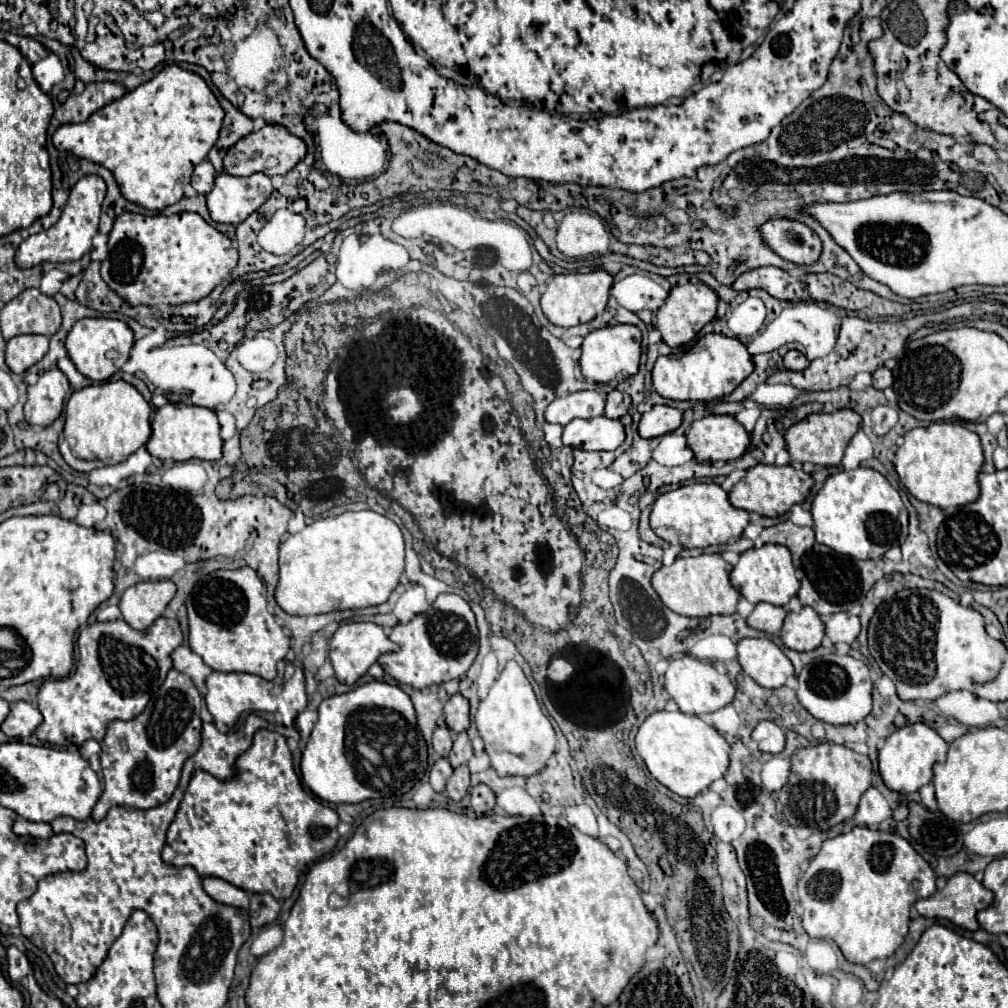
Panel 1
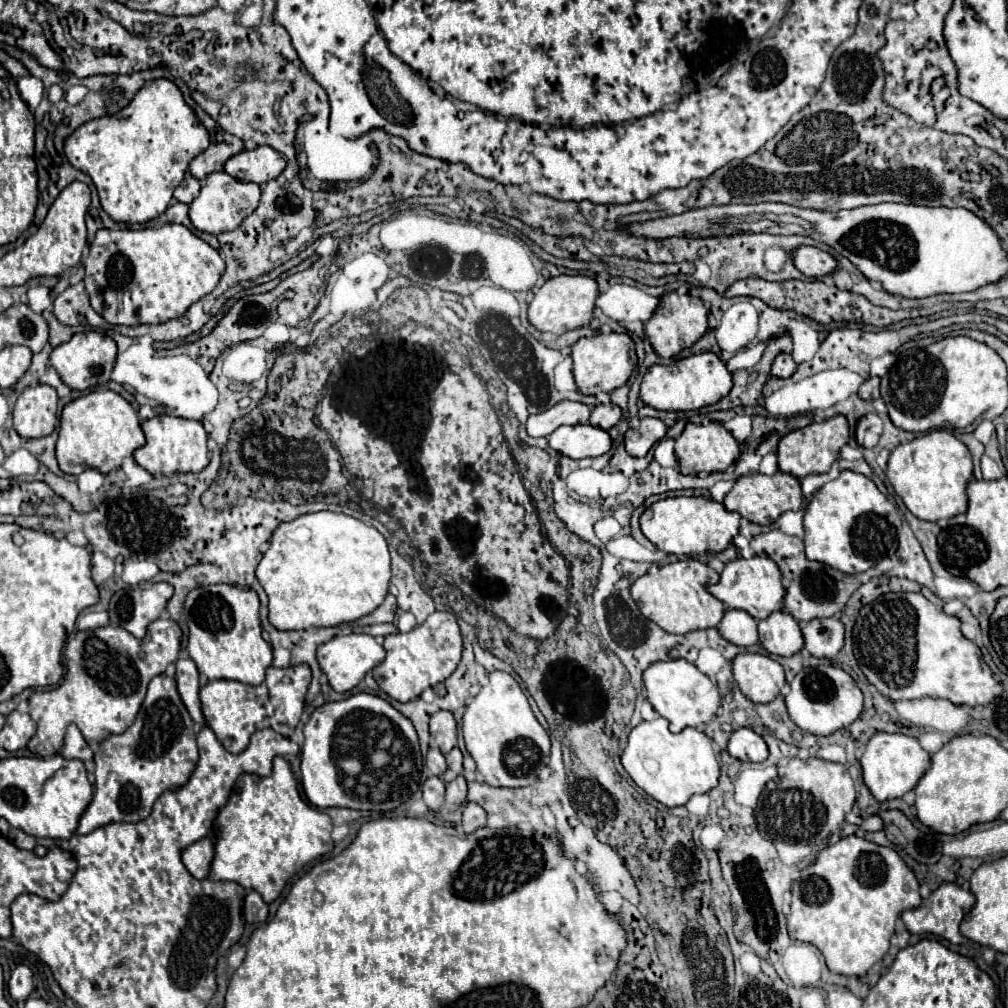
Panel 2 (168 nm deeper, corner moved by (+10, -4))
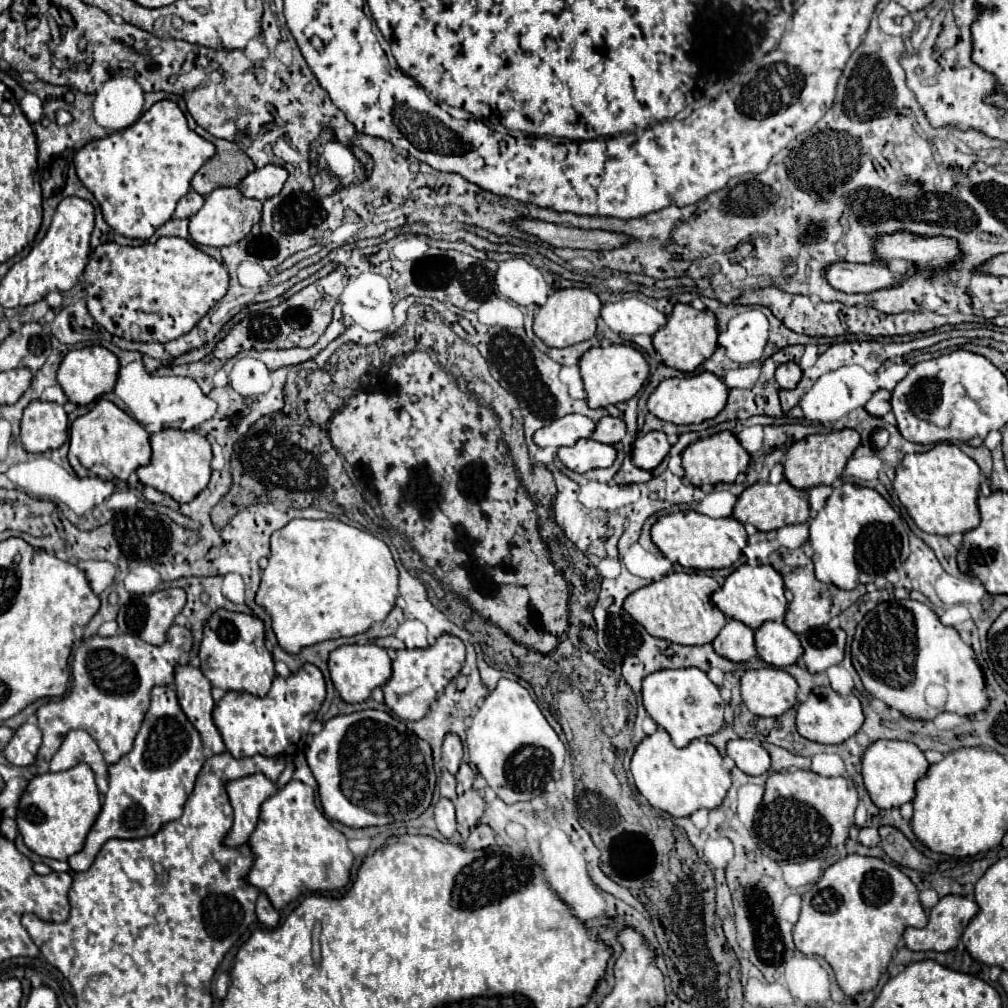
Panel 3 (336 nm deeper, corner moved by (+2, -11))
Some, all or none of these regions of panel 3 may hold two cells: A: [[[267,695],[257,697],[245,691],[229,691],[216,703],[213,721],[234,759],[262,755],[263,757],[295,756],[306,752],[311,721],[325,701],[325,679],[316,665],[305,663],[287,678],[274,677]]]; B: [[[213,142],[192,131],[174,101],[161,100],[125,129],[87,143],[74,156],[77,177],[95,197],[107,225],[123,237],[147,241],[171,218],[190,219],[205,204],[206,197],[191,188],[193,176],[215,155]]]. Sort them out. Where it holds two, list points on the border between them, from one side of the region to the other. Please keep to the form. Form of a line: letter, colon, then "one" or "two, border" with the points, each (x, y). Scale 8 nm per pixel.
A: one
B: two, border (190, 187), (176, 203), (173, 212), (174, 217)

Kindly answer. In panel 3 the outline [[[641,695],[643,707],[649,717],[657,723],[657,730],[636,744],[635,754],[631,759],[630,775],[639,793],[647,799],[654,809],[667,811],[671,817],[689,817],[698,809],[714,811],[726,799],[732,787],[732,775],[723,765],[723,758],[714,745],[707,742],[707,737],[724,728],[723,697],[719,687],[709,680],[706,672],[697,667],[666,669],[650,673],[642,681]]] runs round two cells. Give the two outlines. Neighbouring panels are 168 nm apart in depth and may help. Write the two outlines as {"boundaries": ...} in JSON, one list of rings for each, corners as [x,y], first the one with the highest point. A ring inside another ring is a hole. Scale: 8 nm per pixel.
{"boundaries":[[[[697,667],[666,669],[650,673],[642,681],[643,707],[649,717],[669,733],[673,745],[687,747],[691,741],[707,738],[724,728],[723,697],[719,687],[709,680],[706,672]]],[[[662,727],[636,744],[631,759],[630,775],[639,793],[654,809],[667,811],[671,817],[689,817],[698,809],[714,811],[726,799],[732,787],[732,775],[723,765],[723,758],[707,738],[691,741],[687,747],[677,748]]]]}

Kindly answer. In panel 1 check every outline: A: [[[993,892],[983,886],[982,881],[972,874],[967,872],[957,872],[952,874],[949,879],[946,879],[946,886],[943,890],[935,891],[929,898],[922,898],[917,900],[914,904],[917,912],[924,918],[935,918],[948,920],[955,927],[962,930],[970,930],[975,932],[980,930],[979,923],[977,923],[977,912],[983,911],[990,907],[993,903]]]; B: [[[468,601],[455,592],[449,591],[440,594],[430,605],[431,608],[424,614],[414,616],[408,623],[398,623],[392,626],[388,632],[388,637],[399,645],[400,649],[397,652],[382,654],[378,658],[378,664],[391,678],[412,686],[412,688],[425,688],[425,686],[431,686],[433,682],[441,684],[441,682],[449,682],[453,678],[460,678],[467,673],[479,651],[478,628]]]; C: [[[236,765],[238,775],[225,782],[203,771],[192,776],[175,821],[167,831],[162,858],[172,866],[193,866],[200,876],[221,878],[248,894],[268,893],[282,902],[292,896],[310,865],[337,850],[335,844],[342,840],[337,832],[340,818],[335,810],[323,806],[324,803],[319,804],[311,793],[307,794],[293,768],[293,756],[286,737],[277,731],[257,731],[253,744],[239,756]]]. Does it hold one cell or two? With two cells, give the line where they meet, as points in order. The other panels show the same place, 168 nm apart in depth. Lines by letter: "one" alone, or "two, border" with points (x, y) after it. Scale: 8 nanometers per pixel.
A: one
B: one
C: one

